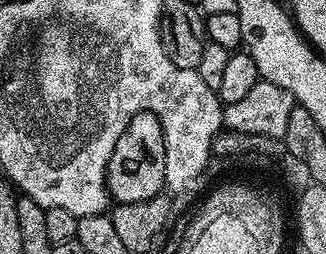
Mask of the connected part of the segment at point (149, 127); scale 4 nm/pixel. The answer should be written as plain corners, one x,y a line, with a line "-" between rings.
141,111
128,121
128,129
120,133
116,149
106,170
106,189
115,204
148,201
163,194
168,183
168,144
162,132
162,123
150,111

